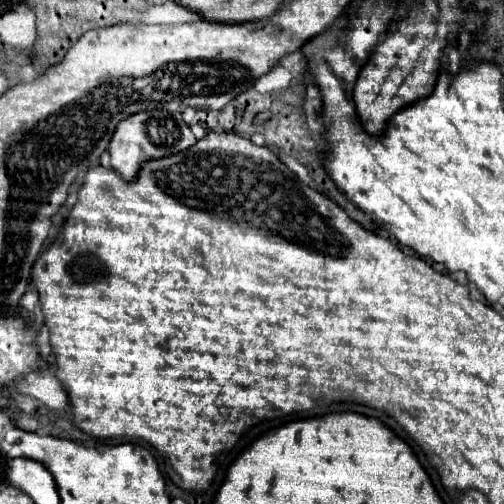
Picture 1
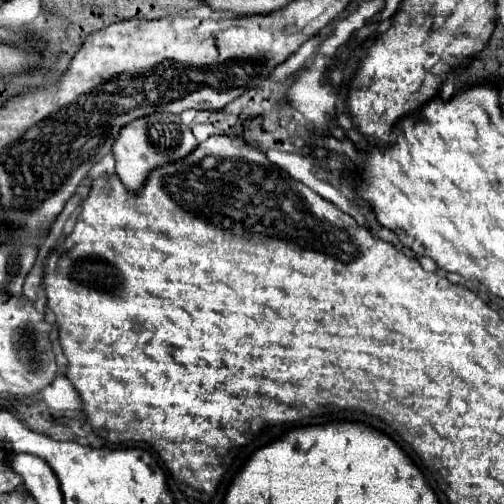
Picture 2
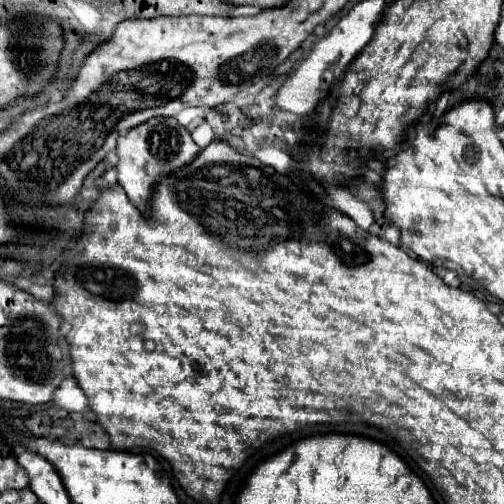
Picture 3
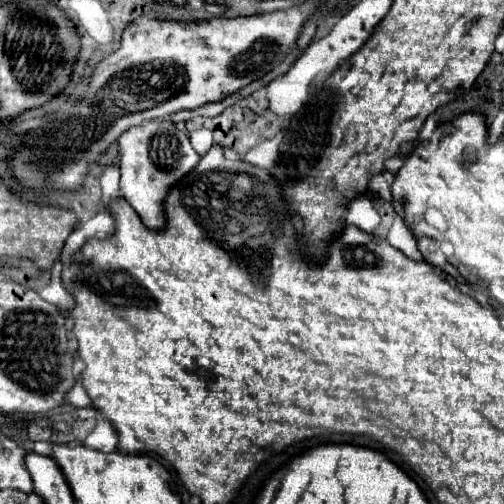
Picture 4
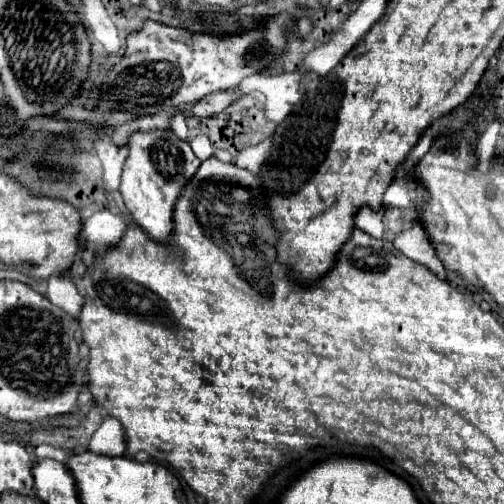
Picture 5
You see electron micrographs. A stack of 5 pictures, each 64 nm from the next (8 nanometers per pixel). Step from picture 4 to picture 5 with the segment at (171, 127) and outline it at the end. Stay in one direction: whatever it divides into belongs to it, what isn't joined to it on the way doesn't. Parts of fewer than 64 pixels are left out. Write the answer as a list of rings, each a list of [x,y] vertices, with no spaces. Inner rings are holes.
[[[170,130],[134,132],[128,140],[128,158],[124,162],[120,194],[130,218],[140,224],[150,240],[168,244],[172,236],[172,208],[180,188],[196,174],[200,160],[194,156],[188,142],[176,138]]]

